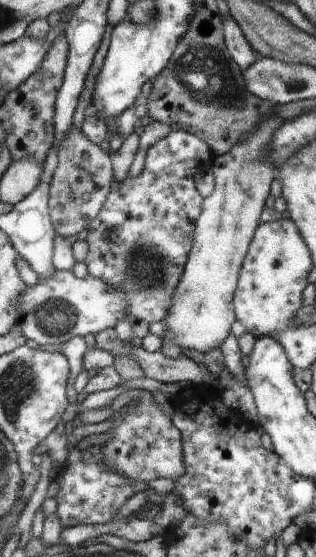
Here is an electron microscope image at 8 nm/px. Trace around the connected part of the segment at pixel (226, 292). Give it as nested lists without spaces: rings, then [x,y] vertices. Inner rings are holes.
[[[270,117],[269,121],[262,121],[245,141],[238,142],[227,154],[216,156],[212,168],[213,180],[211,194],[202,200],[199,216],[194,230],[192,252],[189,254],[188,264],[185,266],[184,277],[174,294],[174,307],[170,317],[166,320],[166,346],[164,354],[169,358],[179,358],[184,355],[181,348],[190,348],[201,353],[206,353],[211,348],[219,348],[222,342],[231,334],[231,327],[236,320],[234,296],[237,282],[244,261],[249,253],[249,247],[256,237],[260,212],[264,208],[270,184],[275,178],[275,168],[269,161],[269,153],[273,145],[273,138],[277,129],[284,121],[277,117]]]

